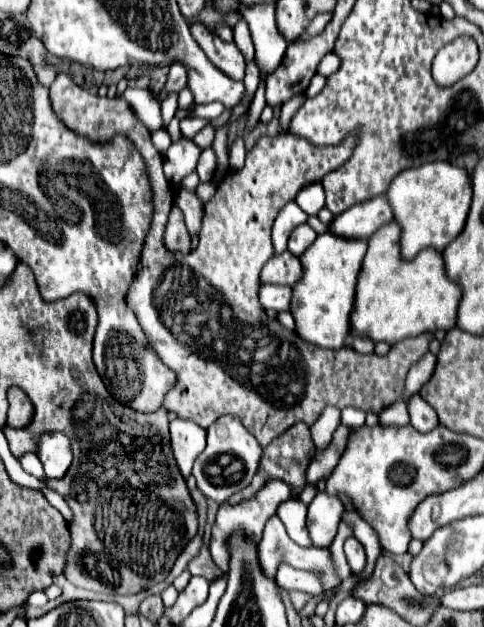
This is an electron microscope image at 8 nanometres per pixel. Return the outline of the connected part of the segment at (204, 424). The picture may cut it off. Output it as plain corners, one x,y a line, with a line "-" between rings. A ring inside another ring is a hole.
63,72
51,84
51,104
53,104
55,114
63,120
63,124
75,134
85,136
93,142
107,142
115,134
125,134
141,150
147,162
149,180
153,182
153,192
155,192
155,214
153,214
153,222
151,222
149,234
143,244
139,270
131,284
127,300
149,338
149,346
177,374
177,384
167,394
163,408
177,412
179,418
191,420
199,424
201,428
209,428
209,424
213,424
213,420
217,420
219,416
225,416
225,414
237,416
243,422
243,426
265,448
271,440
285,434
285,430
291,428
295,422
305,422
307,426
315,424
315,420
319,418
319,414
323,412
327,404
337,406
339,410
347,406
361,408
363,404
367,404
367,412
369,410
381,412
383,408
393,404
403,394
405,376
411,364
415,364
427,352
427,344
433,338
433,334
405,338
397,342
395,346
391,346
385,358
377,354
359,354
349,346
341,350
325,350
305,340
299,340
295,332
279,324
271,324
265,314
265,308
261,308
261,302
257,298
257,288
261,286
261,280
259,280
261,268
273,256
271,226
279,210
289,200
295,200
301,188
305,188
307,184
319,182
325,174
345,164
345,160
349,160
349,156
353,154
353,148
357,146
358,132
347,136
339,146
325,146
325,148
313,146
311,142
295,138
287,132
277,134
277,136
261,136
257,144
247,152
245,166
239,172
229,172
225,180
219,184
217,194
205,204
205,216
201,224
197,250
193,250
193,254
177,252
177,254
171,254
171,260
167,260
167,248
163,242
163,235
171,206
173,206
173,186
163,174
163,156
153,146
151,132
143,126
143,122
135,116
135,112
129,108
129,104
123,98
117,96
109,100
109,98
95,96
83,90
81,86
77,86
-
323,362
333,362
333,380
323,376

